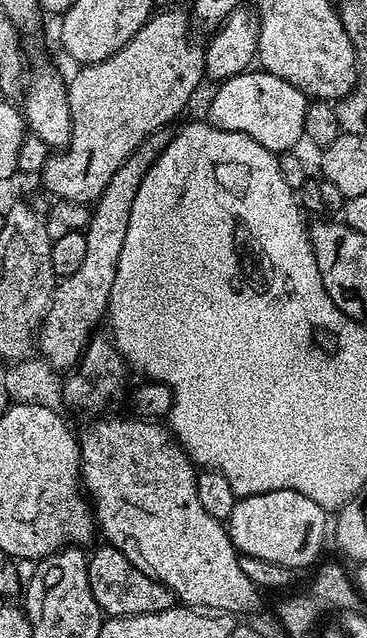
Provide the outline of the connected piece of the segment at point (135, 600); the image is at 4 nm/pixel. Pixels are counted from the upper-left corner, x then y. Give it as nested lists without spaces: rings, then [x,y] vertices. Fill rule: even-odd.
[[[110,546],[102,547],[90,553],[87,573],[89,590],[93,590],[93,598],[97,598],[97,606],[104,617],[157,615],[176,607],[175,596],[150,572],[138,568],[124,552]]]

